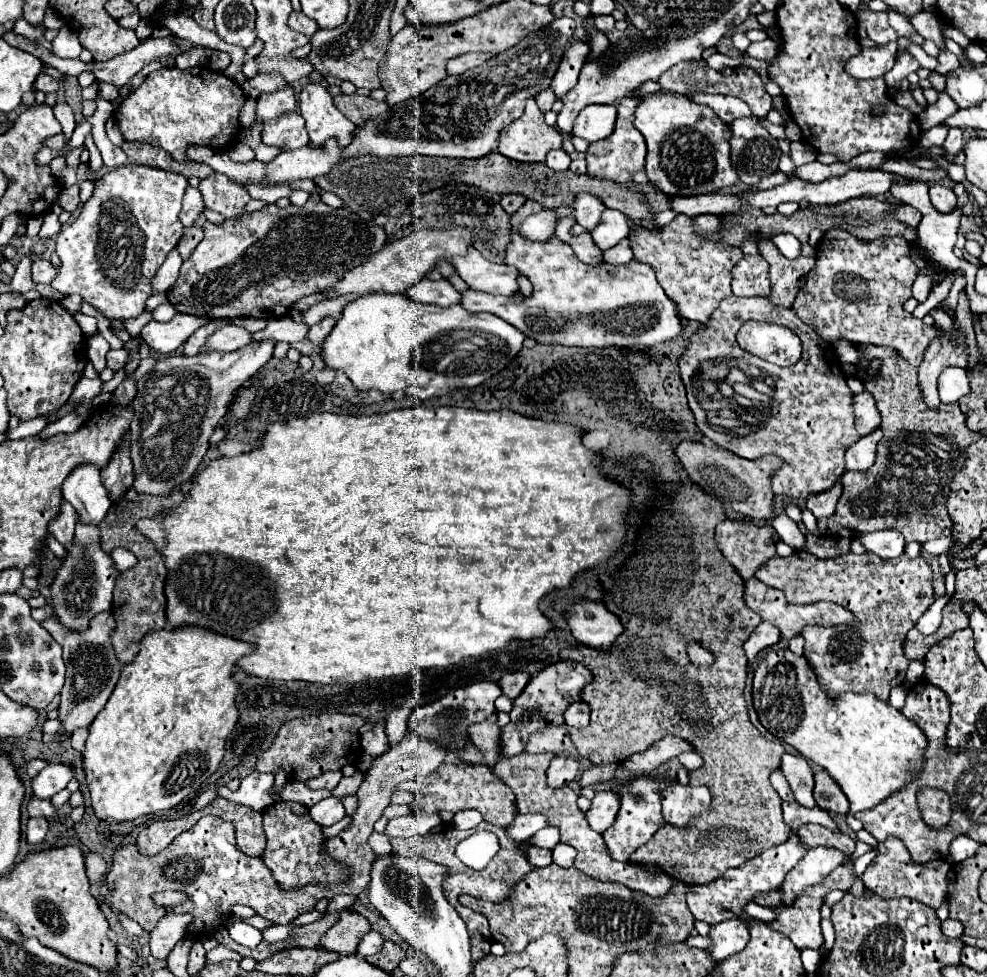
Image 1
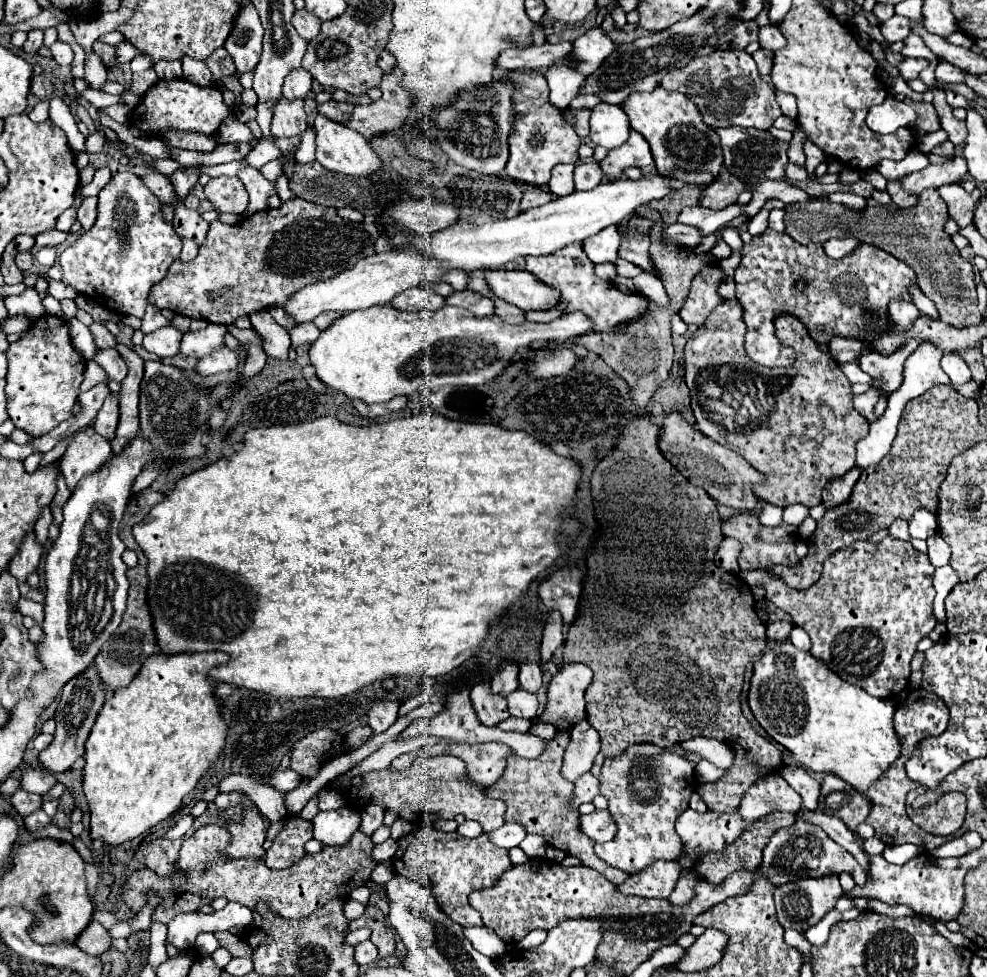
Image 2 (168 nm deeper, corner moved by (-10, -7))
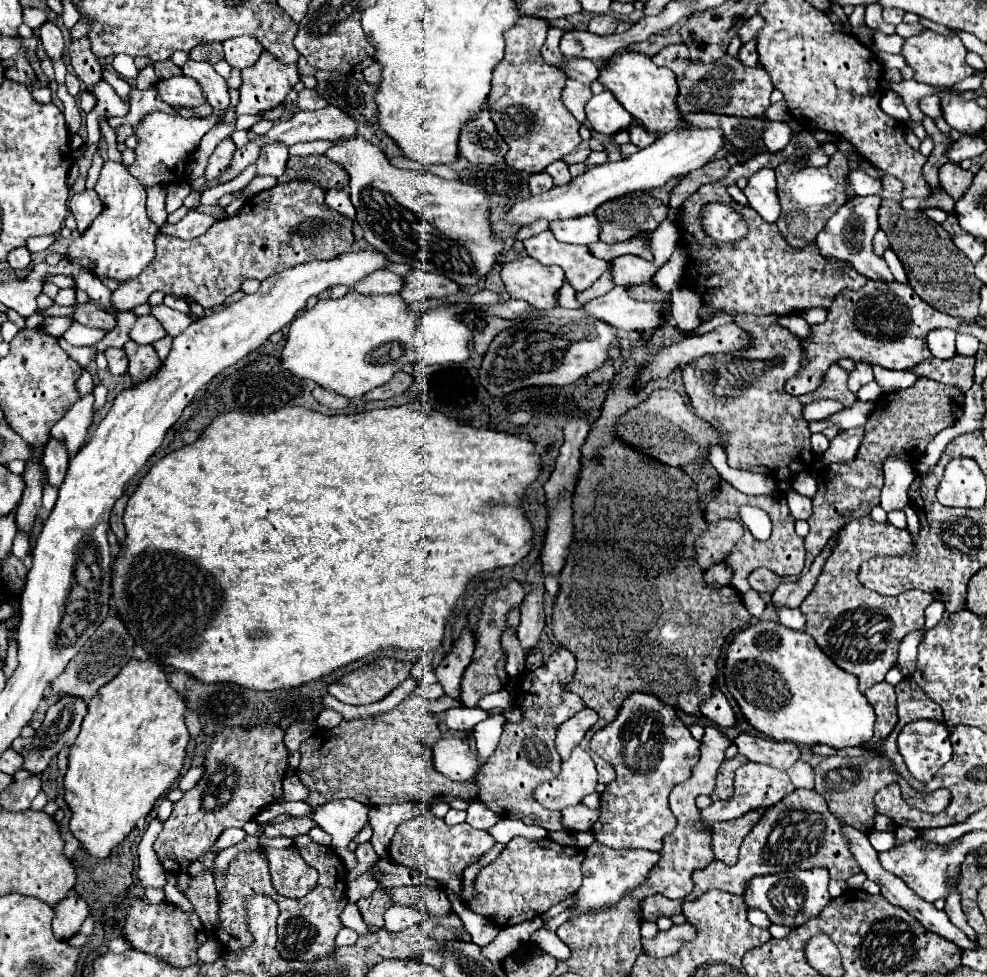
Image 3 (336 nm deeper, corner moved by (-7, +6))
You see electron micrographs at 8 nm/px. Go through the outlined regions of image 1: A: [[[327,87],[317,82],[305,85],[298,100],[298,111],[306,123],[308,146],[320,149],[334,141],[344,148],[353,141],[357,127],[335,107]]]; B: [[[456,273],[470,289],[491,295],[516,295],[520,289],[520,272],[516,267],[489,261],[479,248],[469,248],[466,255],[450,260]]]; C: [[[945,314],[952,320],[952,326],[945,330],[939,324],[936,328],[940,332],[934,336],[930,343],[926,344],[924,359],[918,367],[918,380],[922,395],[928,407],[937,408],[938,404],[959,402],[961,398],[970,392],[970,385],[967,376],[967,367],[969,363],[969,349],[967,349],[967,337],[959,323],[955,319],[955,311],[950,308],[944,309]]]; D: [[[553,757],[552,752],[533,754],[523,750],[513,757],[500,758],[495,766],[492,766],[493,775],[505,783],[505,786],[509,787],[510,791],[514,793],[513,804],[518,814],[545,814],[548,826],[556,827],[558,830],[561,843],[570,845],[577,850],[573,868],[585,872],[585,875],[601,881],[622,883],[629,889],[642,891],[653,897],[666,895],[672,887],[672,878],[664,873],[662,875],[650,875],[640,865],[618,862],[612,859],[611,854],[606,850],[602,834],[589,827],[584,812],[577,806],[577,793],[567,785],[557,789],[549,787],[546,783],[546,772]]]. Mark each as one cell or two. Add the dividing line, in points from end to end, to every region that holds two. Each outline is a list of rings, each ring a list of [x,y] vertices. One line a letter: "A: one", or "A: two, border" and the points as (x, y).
A: one
B: one
C: two, border (963, 368), (961, 366), (948, 365), (938, 375), (937, 395), (942, 401)
D: one

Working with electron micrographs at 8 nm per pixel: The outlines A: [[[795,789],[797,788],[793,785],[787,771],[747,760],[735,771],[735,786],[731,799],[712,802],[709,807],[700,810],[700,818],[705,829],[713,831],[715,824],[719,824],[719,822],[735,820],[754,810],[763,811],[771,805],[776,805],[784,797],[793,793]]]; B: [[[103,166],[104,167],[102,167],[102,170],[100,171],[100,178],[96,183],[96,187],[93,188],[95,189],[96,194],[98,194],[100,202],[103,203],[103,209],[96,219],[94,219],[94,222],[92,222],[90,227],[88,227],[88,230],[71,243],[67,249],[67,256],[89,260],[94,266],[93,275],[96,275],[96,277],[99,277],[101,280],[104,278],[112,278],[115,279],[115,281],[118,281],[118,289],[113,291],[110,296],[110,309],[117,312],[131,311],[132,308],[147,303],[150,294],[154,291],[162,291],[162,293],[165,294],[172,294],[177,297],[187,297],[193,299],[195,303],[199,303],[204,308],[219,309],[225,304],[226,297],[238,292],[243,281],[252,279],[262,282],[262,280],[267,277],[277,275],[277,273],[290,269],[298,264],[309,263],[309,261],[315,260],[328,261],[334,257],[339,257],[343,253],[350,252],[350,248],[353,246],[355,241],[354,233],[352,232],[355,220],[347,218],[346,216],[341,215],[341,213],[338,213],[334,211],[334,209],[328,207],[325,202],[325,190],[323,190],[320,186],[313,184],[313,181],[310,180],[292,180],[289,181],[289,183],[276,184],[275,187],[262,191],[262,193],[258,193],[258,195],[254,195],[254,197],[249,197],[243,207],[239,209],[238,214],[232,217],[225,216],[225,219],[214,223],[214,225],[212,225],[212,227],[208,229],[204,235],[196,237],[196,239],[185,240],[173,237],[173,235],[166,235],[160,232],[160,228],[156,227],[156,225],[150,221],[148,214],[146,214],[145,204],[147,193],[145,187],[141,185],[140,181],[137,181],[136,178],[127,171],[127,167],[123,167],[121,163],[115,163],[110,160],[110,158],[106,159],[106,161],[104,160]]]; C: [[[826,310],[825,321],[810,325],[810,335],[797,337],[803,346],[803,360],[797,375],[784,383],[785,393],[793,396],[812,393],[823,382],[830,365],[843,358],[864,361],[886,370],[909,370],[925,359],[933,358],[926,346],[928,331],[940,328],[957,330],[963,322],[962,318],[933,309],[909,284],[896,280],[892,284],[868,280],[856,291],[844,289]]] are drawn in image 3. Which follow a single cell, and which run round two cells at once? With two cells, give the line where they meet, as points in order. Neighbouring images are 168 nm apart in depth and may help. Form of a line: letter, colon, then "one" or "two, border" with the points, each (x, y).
A: one
B: two, border (159, 232), (154, 238), (154, 256), (146, 267), (131, 279), (118, 282)
C: one

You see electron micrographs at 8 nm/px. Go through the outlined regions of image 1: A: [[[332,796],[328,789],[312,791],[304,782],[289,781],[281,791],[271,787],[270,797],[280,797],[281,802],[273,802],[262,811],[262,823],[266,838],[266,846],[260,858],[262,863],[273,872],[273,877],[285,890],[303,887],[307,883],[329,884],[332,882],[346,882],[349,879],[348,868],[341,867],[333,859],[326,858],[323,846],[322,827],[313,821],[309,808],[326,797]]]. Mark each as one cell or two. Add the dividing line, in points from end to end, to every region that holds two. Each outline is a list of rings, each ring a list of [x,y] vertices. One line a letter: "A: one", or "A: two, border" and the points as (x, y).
A: two, border (281, 801), (299, 801), (308, 808)

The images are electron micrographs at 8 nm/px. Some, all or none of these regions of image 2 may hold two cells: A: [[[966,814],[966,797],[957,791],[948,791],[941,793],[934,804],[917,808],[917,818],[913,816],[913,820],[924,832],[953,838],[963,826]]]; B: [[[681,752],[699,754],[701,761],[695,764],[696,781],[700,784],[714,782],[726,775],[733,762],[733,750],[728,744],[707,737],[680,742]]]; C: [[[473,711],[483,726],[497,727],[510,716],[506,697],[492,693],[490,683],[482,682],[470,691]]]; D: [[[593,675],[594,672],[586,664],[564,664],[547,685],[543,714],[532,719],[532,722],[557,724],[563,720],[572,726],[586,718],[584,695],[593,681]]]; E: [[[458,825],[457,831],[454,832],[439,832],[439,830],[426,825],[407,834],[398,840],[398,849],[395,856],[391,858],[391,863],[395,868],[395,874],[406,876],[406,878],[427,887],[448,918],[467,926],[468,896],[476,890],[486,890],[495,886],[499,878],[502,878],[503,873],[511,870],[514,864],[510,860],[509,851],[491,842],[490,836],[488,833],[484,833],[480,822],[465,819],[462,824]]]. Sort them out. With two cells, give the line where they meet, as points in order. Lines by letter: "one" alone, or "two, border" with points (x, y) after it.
A: one
B: two, border (701, 759), (707, 759), (726, 771)
C: one
D: one
E: two, border (455, 831), (469, 838), (477, 837), (484, 833)

